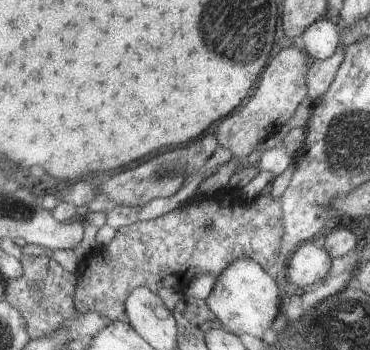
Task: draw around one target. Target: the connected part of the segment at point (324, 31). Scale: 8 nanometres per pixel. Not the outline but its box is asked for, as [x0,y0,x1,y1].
[298,18,340,60]

